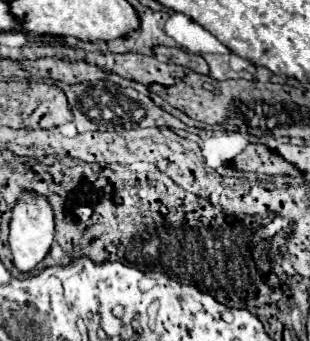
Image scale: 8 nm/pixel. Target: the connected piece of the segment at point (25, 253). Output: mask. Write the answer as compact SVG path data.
M20 191L18 201L12 207L12 219L10 219L10 249L14 255L14 265L28 273L34 269L50 251L50 245L54 241L54 211L46 195L38 195L34 191Z

